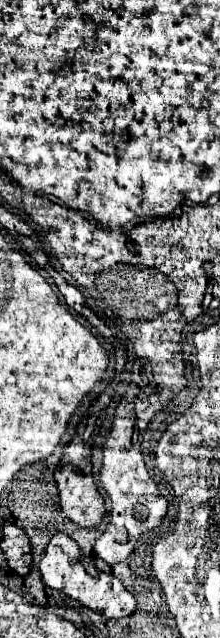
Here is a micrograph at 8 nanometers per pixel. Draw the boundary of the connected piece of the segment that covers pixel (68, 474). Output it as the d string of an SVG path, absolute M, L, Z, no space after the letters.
M80 434L66 446L64 460L62 460L60 468L54 472L54 480L56 480L56 486L60 490L62 510L74 524L78 524L82 528L94 528L102 522L102 518L106 514L104 498L98 494L98 488L94 484L92 466L90 466L90 450L86 446L82 446Z

